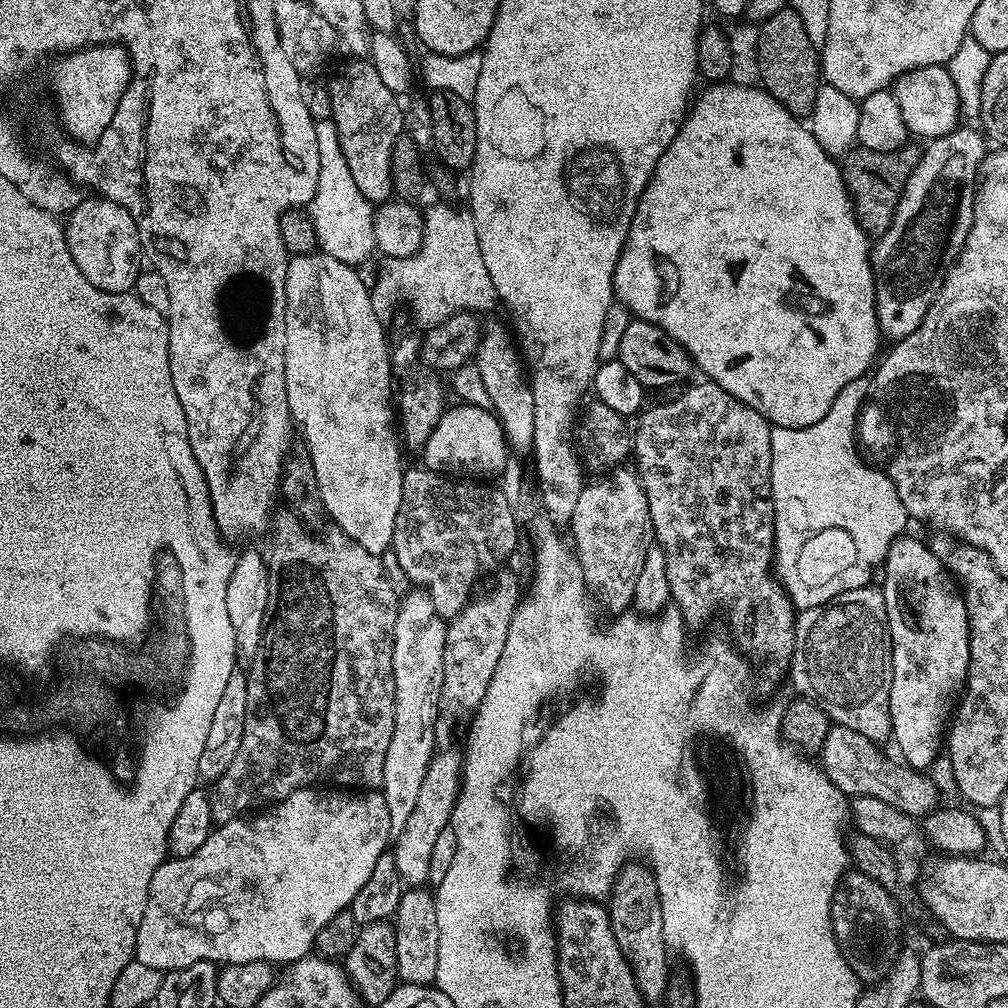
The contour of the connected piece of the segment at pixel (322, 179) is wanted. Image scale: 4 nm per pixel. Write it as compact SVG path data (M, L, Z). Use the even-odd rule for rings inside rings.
M331 118L316 120L318 138L318 186L314 190L312 203L307 205L308 217L312 219L319 251L338 258L338 262L360 266L371 252L377 251L374 238L373 205L358 190L346 158L342 158L342 146L338 130Z

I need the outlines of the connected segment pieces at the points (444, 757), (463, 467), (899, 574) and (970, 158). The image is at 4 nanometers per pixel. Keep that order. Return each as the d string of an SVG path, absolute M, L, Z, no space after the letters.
M441 747L433 755L426 770L426 778L422 778L422 787L418 794L418 803L414 805L414 814L410 814L406 826L402 826L402 830L395 837L394 855L398 862L398 874L404 879L405 885L424 886L429 883L430 860L433 857L438 834L451 825L452 811L458 802L461 776L464 773L464 753L459 747L457 749L454 747Z
M457 403L457 408L449 407L440 415L438 426L430 434L427 443L422 449L423 467L442 473L443 476L453 478L492 478L499 477L501 473L509 467L508 463L508 444L509 437L505 436L504 428L500 425L500 418L495 411L487 408L479 408L476 405Z
M905 534L903 536L899 536L895 542L890 546L890 550L888 551L888 556L885 558L882 565L882 573L884 572L884 584L882 583L882 591L884 594L884 601L886 602L886 614L888 615L888 633L892 636L892 685L890 686L890 718L892 719L892 734L891 739L893 741L896 740L896 748L900 751L899 759L903 761L903 763L907 764L910 768L919 768L921 770L928 770L928 767L931 766L932 763L935 762L936 759L941 759L942 756L942 745L946 740L946 733L950 727L950 721L954 715L954 709L958 703L958 697L963 693L965 683L968 678L968 667L970 666L970 638L968 637L968 611L966 610L966 606L964 605L963 595L953 577L950 575L947 568L944 567L944 563L936 557L935 554L932 553L931 547L927 543L924 544L920 540L915 540L911 534Z
M964 127L935 137L929 143L932 145L921 151L920 160L901 190L889 229L871 245L876 313L881 333L887 339L889 336L889 341L904 340L918 330L970 234L986 137L975 127Z

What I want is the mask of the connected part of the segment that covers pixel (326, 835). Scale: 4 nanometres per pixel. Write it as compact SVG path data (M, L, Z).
M320 786L300 788L294 794L287 796L285 800L265 807L252 815L247 818L233 818L223 821L219 826L213 827L206 842L202 842L202 846L198 846L198 850L194 850L194 854L169 858L156 867L154 878L150 880L148 887L146 910L142 914L142 922L136 935L134 958L138 963L152 966L155 970L166 973L203 960L211 960L217 966L258 962L259 960L264 960L273 966L287 966L294 963L295 960L301 960L303 956L307 956L313 951L316 936L322 930L322 926L326 926L326 922L330 922L330 918L334 918L351 905L354 894L358 894L358 890L362 890L366 878L370 878L370 874L374 870L374 862L378 862L380 855L389 847L390 837L393 835L390 826L390 810L386 810L386 798L383 791L380 790L365 792L360 790L325 790Z

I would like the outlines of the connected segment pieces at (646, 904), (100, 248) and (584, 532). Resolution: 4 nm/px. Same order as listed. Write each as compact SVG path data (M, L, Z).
M629 862L624 865L612 887L611 900L608 917L614 930L614 938L618 938L618 950L622 950L634 974L634 982L644 995L645 1005L659 1005L667 995L670 983L668 948L664 945L666 933L658 886L649 865L644 862Z
M90 196L81 199L67 220L64 229L73 267L82 271L88 284L104 293L132 292L142 271L144 255L137 224L130 212L113 200Z
M617 466L605 476L608 476L605 480L585 483L582 494L578 494L578 502L570 521L570 538L580 559L584 583L587 584L588 591L594 594L599 607L604 607L611 614L623 614L629 611L632 604L634 586L638 586L638 573L642 570L642 562L646 562L646 550L654 546L654 533L650 506L640 481L640 473L635 467Z

